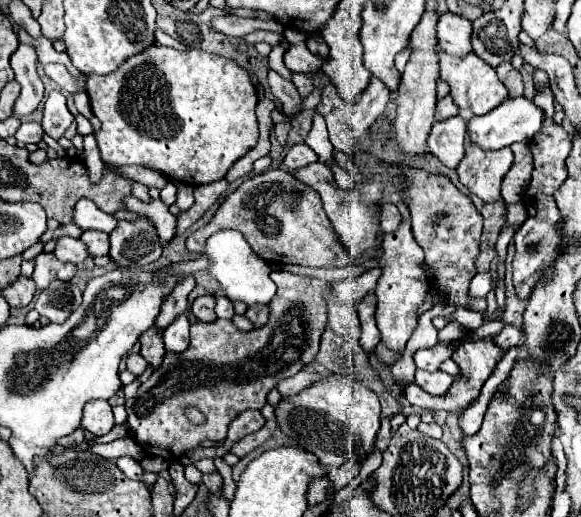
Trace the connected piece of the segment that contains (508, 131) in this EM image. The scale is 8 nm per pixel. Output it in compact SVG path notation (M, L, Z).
M518 96L512 100L504 100L504 104L496 106L492 112L484 116L474 116L468 122L470 140L476 142L484 150L500 150L504 146L510 146L514 142L528 142L540 128L544 126L544 110L540 110L532 100Z

